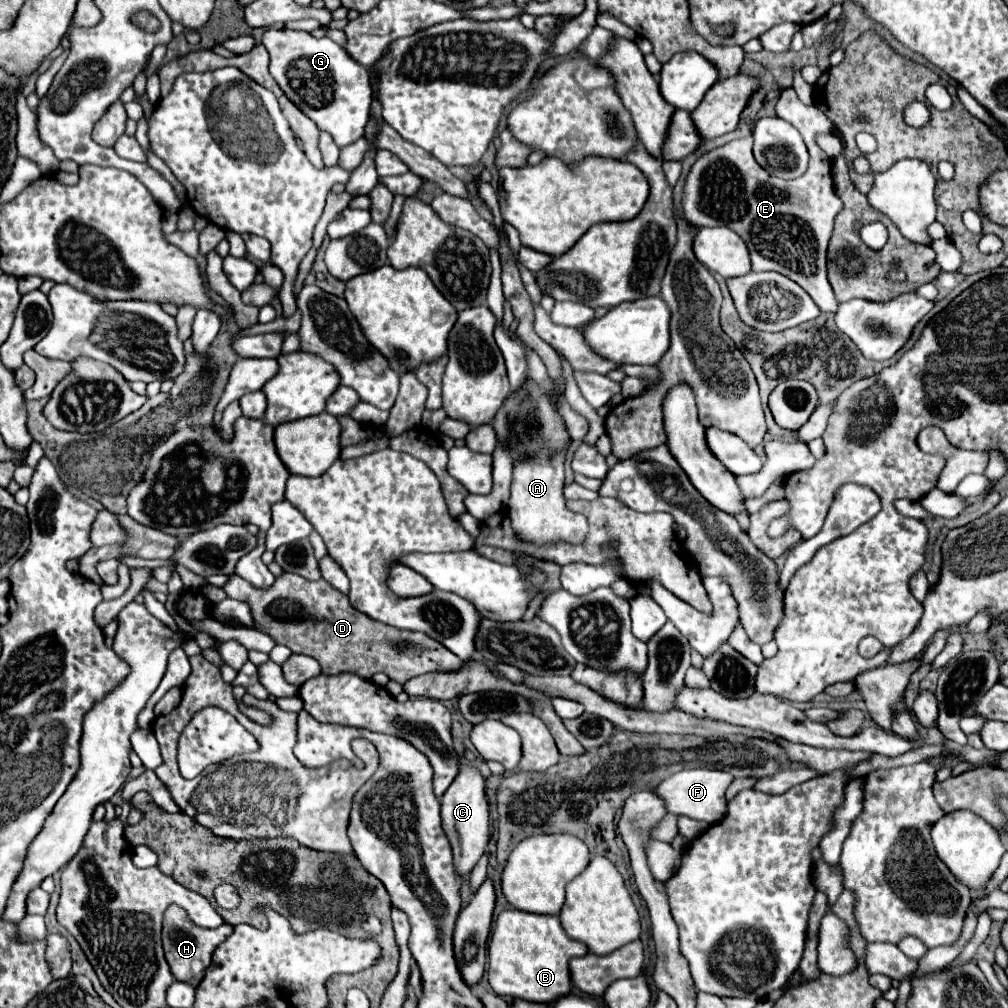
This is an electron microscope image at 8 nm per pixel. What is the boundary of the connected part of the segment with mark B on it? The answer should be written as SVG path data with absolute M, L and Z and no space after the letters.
M504 910L498 914L488 940L488 980L496 994L510 992L498 996L512 996L528 1002L548 1004L570 992L572 982L568 960L574 956L584 956L586 952L588 948L582 942L570 940L564 934L558 916Z

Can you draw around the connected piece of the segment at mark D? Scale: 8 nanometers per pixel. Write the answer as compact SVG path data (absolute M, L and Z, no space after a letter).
M284 572L270 588L256 588L240 576L232 574L224 586L228 598L246 602L250 606L254 628L270 634L276 644L288 646L294 654L308 654L318 660L322 674L336 672L360 672L364 678L372 678L376 672L384 672L394 682L408 682L414 676L428 672L456 672L464 662L432 640L424 632L398 630L388 624L380 624L352 608L348 596L336 592L326 580L308 582L302 576Z

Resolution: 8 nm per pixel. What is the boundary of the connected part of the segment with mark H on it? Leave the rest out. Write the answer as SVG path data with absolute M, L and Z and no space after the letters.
M170 906L164 912L164 928L162 928L162 946L164 946L164 954L166 954L166 962L170 966L170 972L176 980L180 982L188 982L192 986L198 986L200 980L204 978L204 970L210 964L212 952L218 948L218 944L222 944L228 936L232 934L232 926L230 924L222 924L214 930L208 928L200 928L196 926L190 916L186 914L186 910L182 910L180 906Z

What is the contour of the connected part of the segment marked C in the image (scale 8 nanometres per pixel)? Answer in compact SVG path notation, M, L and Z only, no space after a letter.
M460 764L460 774L450 784L446 794L440 800L442 804L442 828L450 840L454 852L454 868L460 878L470 876L472 868L486 854L486 846L490 840L488 830L488 802L484 798L484 778L482 774L466 764Z

